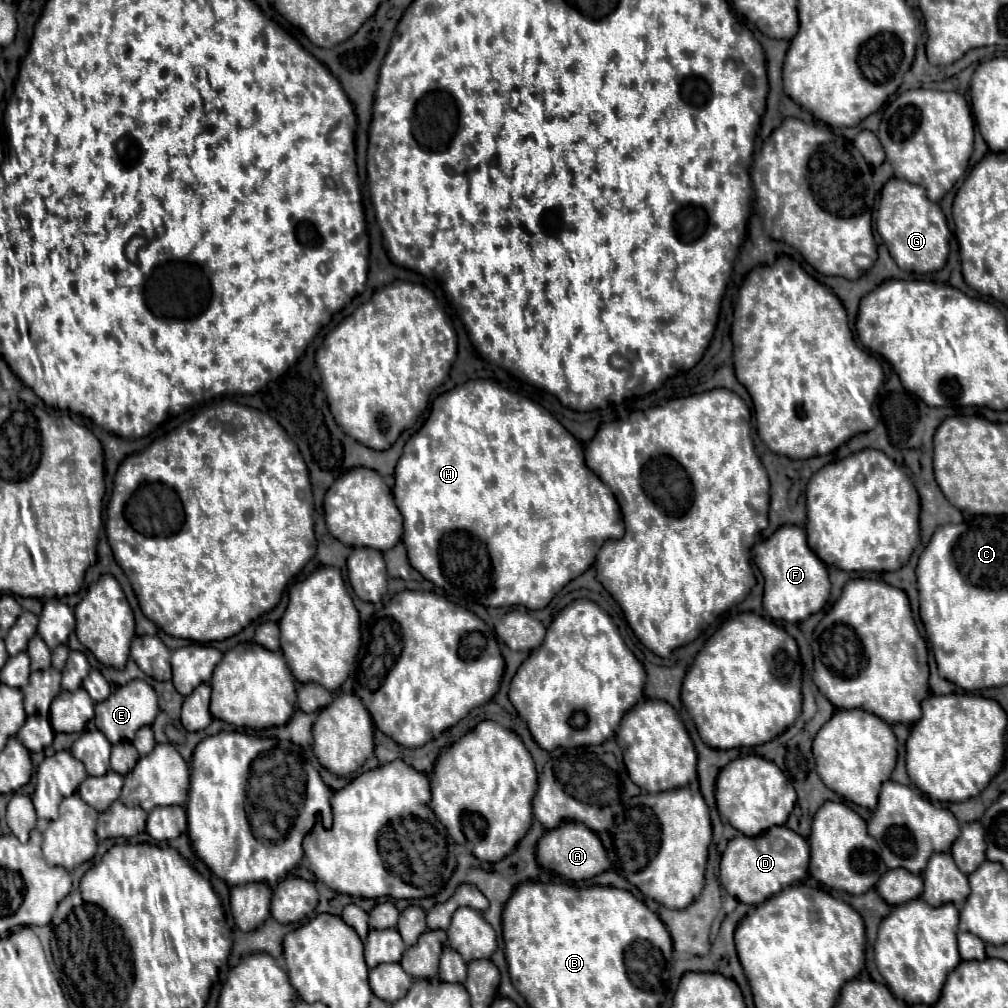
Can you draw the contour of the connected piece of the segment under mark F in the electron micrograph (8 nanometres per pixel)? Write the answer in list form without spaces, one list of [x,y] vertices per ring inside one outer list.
[[[782,527],[770,539],[756,543],[754,559],[766,579],[764,583],[764,611],[774,621],[800,623],[812,613],[818,613],[830,595],[828,567],[810,551],[806,531],[800,527]]]

